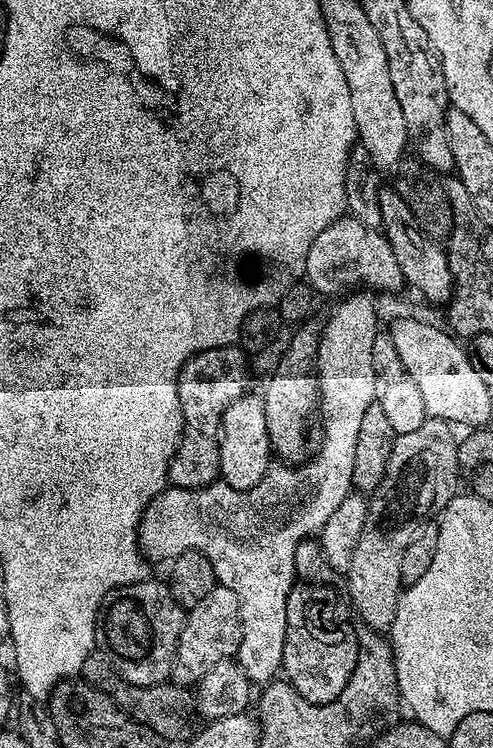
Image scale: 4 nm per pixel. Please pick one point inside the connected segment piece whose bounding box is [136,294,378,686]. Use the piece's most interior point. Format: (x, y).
(250, 537)

